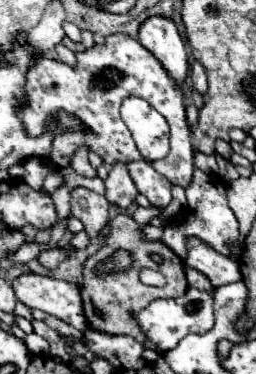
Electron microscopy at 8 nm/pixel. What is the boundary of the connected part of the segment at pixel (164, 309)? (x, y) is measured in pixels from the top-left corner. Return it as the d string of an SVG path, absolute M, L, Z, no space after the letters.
M188 288L184 296L180 296L176 300L178 304L182 304L186 308L186 312L170 312L170 300L154 300L148 308L144 308L136 318L140 328L146 332L146 336L156 342L162 350L172 350L176 348L176 344L190 332L194 334L204 334L214 326L214 312L212 312L212 302L214 296L206 294L204 290L198 288Z

